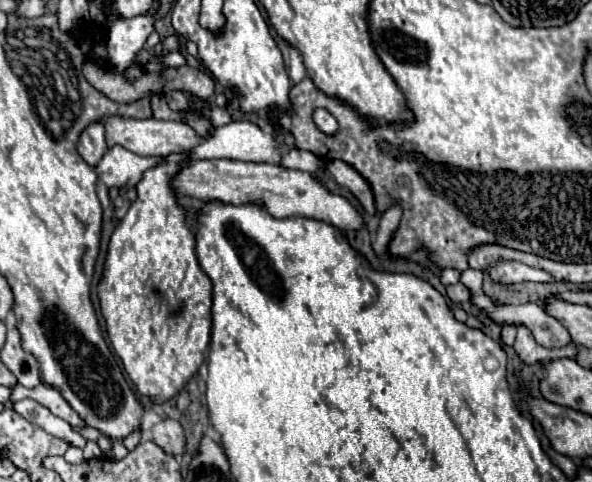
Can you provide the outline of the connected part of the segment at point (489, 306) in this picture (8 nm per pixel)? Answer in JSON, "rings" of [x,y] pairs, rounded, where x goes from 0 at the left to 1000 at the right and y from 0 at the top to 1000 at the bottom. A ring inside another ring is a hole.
{"rings":[[[785,558],[779,566],[779,587],[789,591],[789,600],[796,604],[796,633],[806,645],[816,645],[833,670],[846,670],[846,674],[890,674],[890,683],[900,691],[904,707],[917,720],[927,724],[941,724],[941,720],[954,720],[965,712],[965,695],[958,691],[958,683],[951,674],[944,674],[944,666],[938,666],[938,658],[924,654],[907,629],[883,629],[883,633],[850,633],[850,629],[836,629],[829,616],[819,612],[816,604],[816,562],[806,558]]]}

